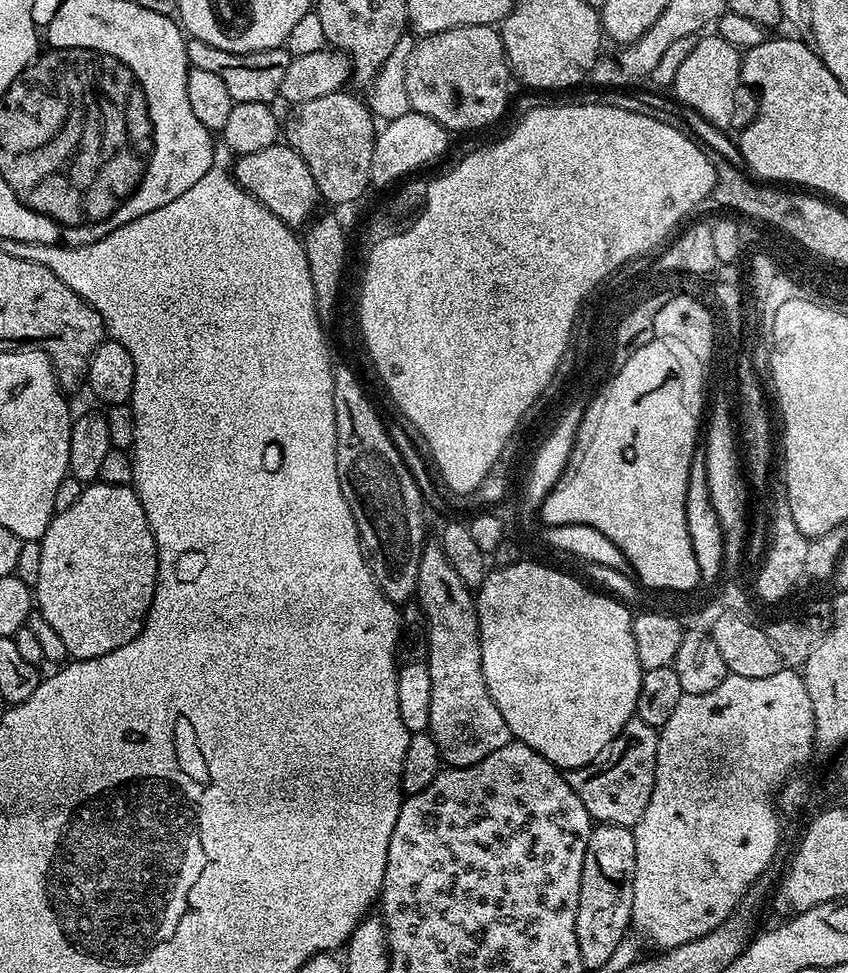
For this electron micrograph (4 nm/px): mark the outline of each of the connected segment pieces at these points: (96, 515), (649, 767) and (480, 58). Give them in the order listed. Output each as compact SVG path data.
M93 482L84 489L84 493L70 506L70 510L62 510L53 515L50 526L46 526L46 534L40 539L42 550L42 562L38 582L34 585L34 604L38 609L38 615L50 626L54 626L54 634L62 638L62 646L66 646L69 657L72 660L93 660L102 654L110 654L110 650L118 650L118 646L126 646L142 630L144 617L147 616L152 599L156 593L156 575L158 574L158 558L156 557L156 535L150 530L150 522L146 518L146 510L142 510L142 502L138 498L136 489L131 486L110 486Z
M630 719L614 742L610 742L610 746L606 746L606 750L594 758L594 762L567 773L570 790L582 798L582 806L586 806L593 821L632 828L638 818L646 814L646 806L650 806L650 798L654 794L659 741L657 729L646 726L646 722L641 720Z
M467 24L466 26L435 32L429 36L420 36L413 43L410 58L406 62L406 98L410 98L411 111L426 114L426 118L434 118L434 122L438 122L452 134L456 134L456 132L472 132L475 128L484 128L487 124L494 123L508 108L508 80L510 81L510 69L508 59L504 53L504 43L499 31L491 24Z

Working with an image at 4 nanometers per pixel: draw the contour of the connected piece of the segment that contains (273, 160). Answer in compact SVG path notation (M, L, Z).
M275 142L254 153L237 155L234 161L236 183L251 192L256 200L262 202L262 206L266 206L266 210L270 210L270 214L277 216L288 228L303 229L313 219L317 211L316 204L320 200L314 174L310 174L310 166L306 166L306 162L302 162L300 155L288 147L287 143Z

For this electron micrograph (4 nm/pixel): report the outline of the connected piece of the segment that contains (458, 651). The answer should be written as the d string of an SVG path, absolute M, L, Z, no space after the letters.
M425 543L418 562L418 582L414 593L415 603L424 607L424 620L428 623L428 657L426 663L430 670L430 722L428 732L440 751L441 761L453 768L465 768L482 762L494 750L502 750L513 739L513 734L506 726L506 718L498 710L494 698L490 698L490 690L486 686L486 678L482 674L482 650L480 649L480 627L473 593L454 574L450 562L446 562L446 554L439 543Z

